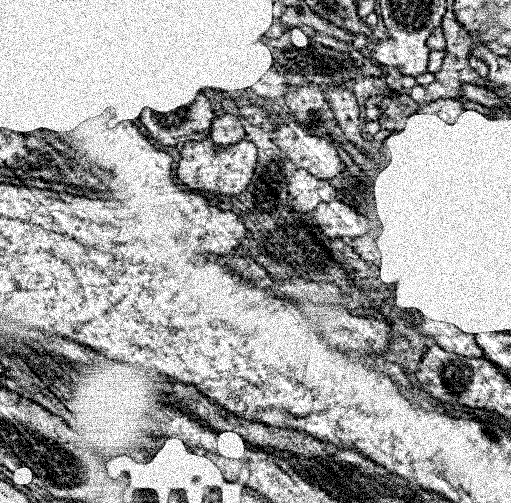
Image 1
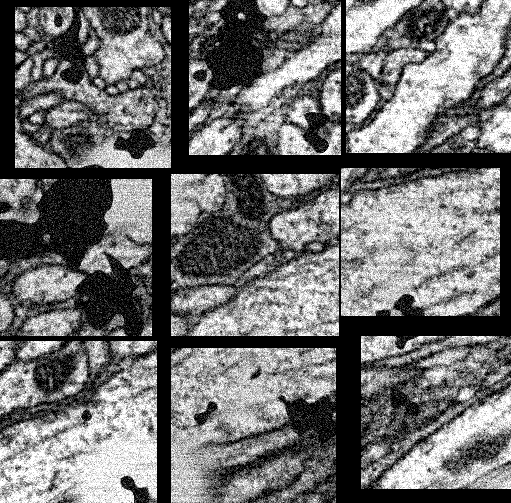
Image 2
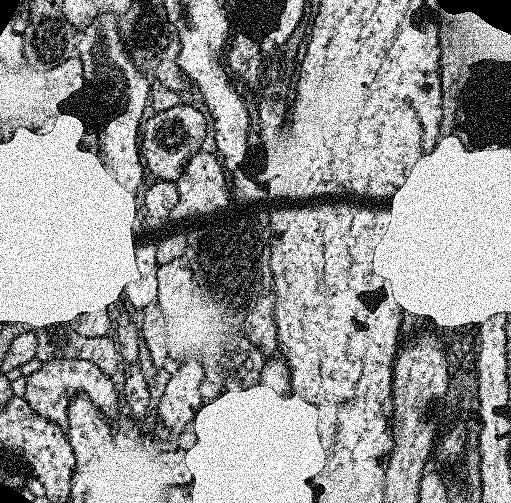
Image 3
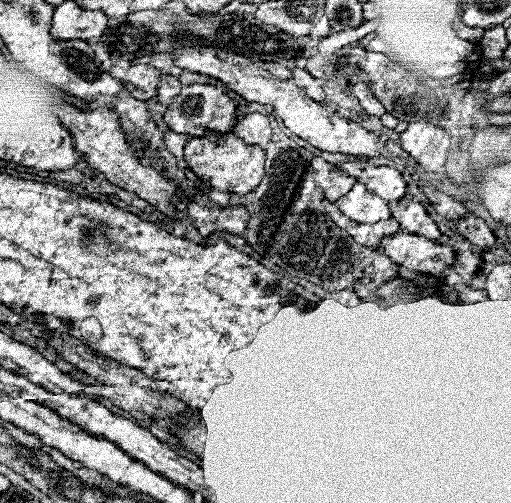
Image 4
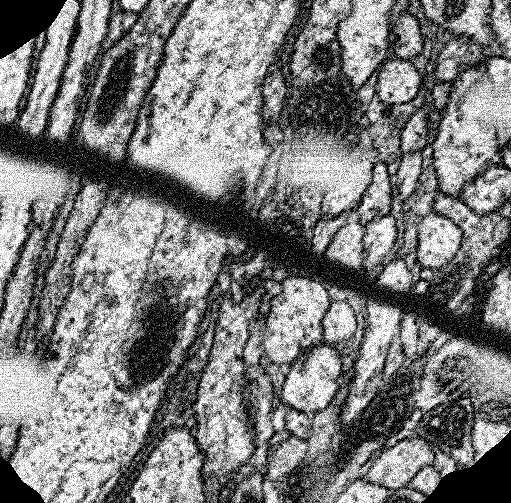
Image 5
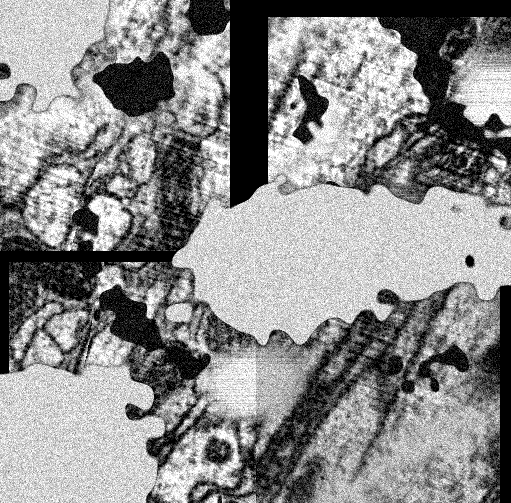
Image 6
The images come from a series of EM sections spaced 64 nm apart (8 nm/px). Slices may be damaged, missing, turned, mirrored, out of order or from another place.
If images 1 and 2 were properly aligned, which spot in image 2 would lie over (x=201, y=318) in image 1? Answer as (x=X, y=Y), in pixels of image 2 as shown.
(x=302, y=331)

